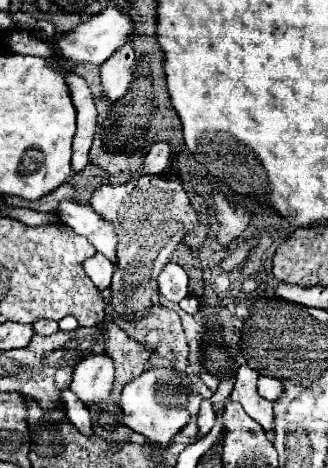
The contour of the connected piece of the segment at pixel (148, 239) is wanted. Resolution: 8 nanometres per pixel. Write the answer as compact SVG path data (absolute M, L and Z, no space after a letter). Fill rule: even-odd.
M142 176L128 184L102 184L92 192L90 204L114 224L120 242L130 248L118 250L116 274L112 278L112 304L118 312L132 310L140 316L140 312L152 306L152 296L158 288L156 278L188 230L196 226L198 214L182 186L164 176Z

